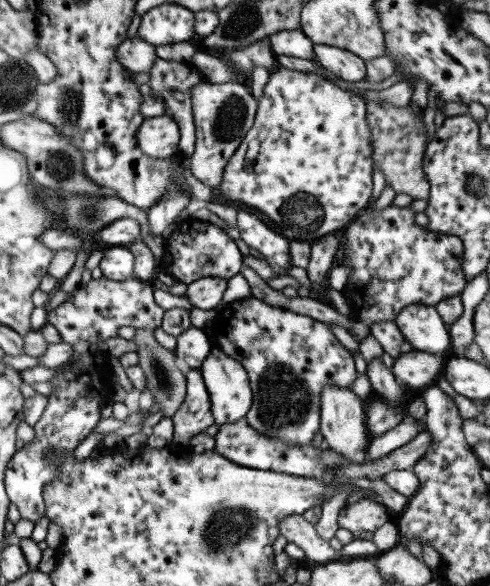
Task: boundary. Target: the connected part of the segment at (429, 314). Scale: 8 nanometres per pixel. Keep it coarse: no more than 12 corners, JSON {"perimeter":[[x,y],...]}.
{"perimeter":[[407,305],[394,322],[413,351],[451,349],[433,306]]}

